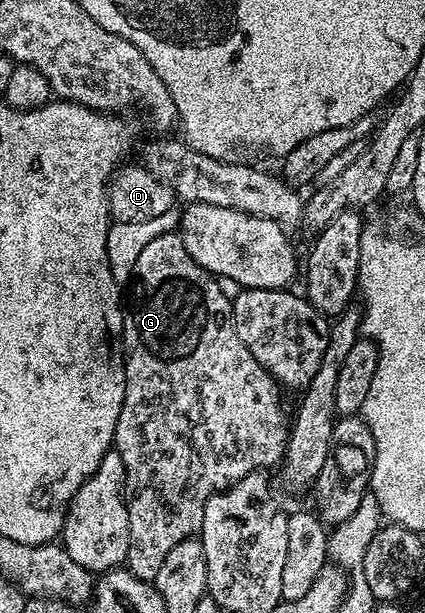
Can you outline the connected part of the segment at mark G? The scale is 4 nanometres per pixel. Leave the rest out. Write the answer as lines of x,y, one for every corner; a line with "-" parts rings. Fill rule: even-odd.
180,232
161,233
153,237
137,253
131,264
131,284
127,289
127,304
124,306
123,327
121,328
121,347
125,358
125,394
123,407
119,411
119,419
115,423
115,435
112,448
117,450
119,459
123,459
125,472
125,506
127,507
127,523
131,531
129,550
125,565
131,575
144,581
153,581
159,575
159,566
163,559
179,543
196,538
203,527
203,511
207,499
222,493
248,473
268,470
268,465
276,466
285,456
285,444
289,442
290,418
285,417
285,405
281,402
282,386
266,371
263,366
243,347
243,339
235,335
233,326
233,303
230,294
221,290
222,282
208,273
191,255
187,255
187,247
183,247

